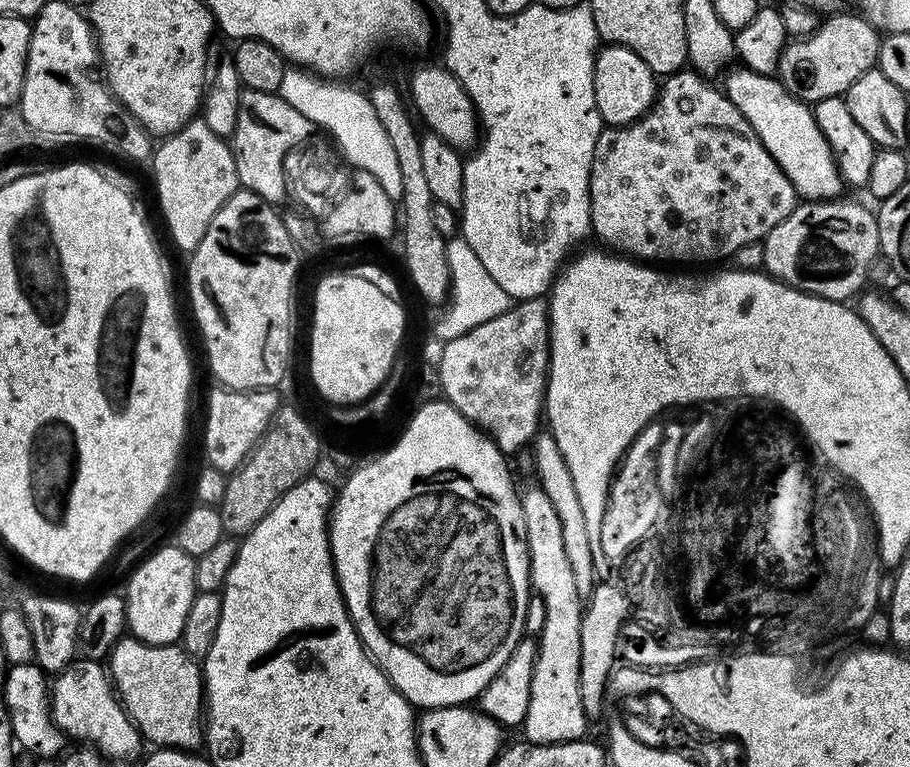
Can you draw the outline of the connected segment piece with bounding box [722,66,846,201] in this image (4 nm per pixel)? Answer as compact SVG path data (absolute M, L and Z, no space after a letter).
M736 66L723 80L723 91L730 98L730 102L734 102L738 110L742 110L762 146L770 150L774 162L782 166L786 178L790 178L790 182L796 187L797 197L805 201L834 200L843 193L840 191L845 191L846 185L840 179L834 154L809 105L790 95L775 75L763 76L749 68Z

